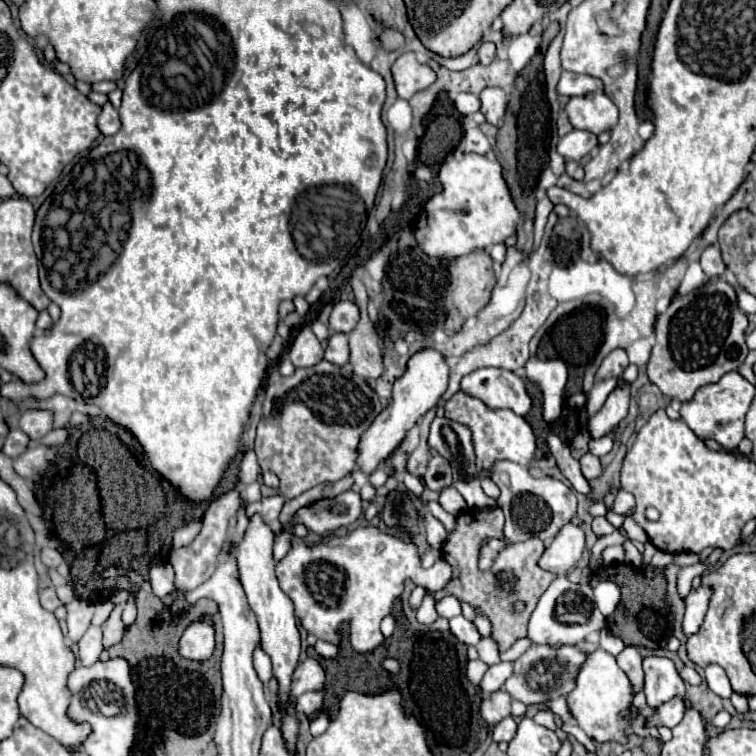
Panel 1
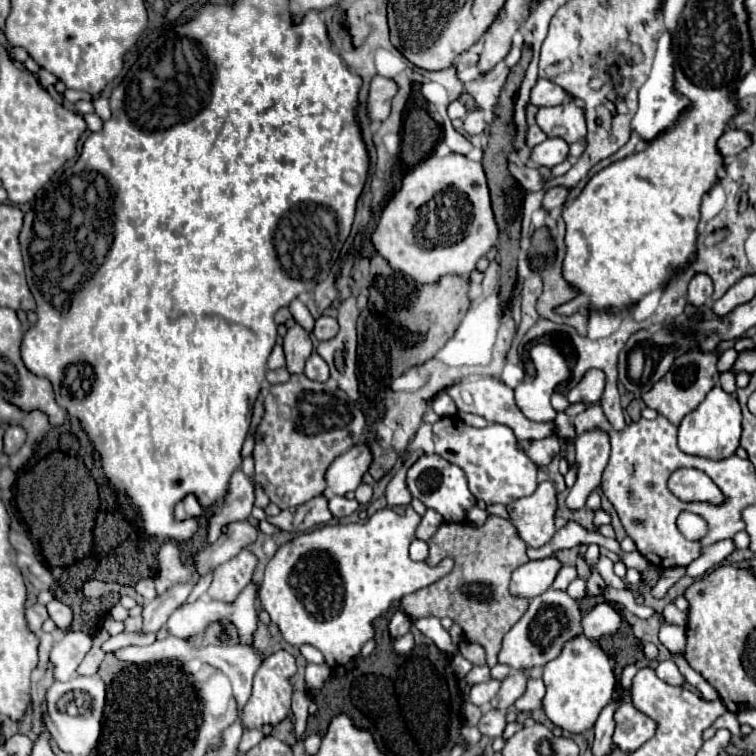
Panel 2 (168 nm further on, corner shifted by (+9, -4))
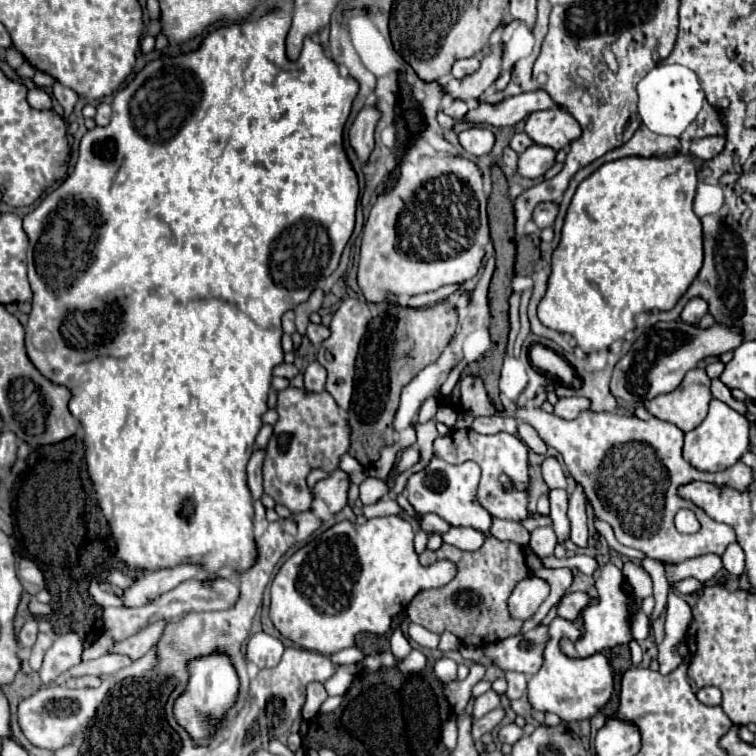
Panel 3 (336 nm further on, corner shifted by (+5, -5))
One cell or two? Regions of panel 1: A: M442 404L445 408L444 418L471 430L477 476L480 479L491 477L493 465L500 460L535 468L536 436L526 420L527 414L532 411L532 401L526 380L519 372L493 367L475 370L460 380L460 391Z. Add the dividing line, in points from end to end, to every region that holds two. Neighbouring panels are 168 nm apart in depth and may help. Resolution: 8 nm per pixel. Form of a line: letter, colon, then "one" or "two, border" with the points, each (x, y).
A: two, border (460, 391), (480, 399), (490, 409), (511, 409), (525, 417)

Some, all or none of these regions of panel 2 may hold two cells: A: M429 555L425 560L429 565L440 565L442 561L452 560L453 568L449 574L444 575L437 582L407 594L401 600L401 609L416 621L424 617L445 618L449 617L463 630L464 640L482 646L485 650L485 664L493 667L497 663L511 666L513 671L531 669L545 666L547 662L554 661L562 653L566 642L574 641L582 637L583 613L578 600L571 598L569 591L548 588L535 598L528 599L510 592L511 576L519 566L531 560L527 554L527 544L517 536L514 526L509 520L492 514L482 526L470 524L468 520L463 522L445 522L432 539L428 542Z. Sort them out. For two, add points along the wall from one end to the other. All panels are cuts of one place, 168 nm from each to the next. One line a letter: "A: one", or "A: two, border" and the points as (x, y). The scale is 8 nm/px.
A: two, border (530, 599), (523, 614), (503, 637), (501, 648), (497, 653), (498, 662)

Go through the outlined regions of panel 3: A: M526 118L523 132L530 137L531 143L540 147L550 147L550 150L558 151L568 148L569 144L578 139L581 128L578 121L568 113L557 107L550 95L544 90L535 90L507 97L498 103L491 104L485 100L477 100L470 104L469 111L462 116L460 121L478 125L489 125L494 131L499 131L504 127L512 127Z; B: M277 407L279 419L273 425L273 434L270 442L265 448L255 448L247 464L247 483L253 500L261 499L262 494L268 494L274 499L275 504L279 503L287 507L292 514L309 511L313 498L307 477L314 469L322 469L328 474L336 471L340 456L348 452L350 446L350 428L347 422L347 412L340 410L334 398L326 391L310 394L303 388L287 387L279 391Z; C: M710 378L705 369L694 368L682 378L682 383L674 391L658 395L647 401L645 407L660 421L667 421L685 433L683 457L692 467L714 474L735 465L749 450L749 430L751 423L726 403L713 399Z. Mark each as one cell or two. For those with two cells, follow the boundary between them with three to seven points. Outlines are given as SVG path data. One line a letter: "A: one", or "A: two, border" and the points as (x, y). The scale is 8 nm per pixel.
A: two, border (555, 106), (535, 110), (526, 118)
B: two, border (265, 447), (262, 464), (263, 493)
C: two, border (712, 397), (709, 400), (705, 417), (698, 426), (685, 433)

